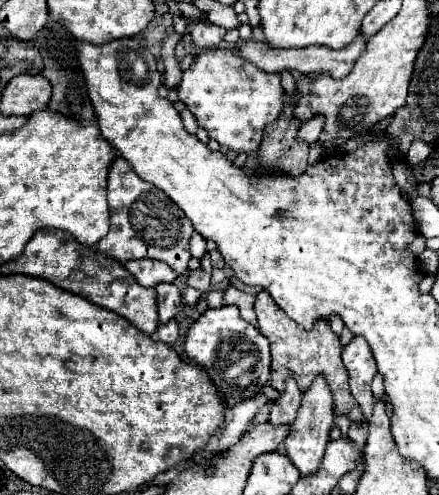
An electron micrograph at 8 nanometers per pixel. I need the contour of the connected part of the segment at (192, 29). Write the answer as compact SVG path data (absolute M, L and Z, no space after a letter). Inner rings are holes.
M186 18L186 22L188 22L188 32L198 48L216 48L222 42L222 36L226 34L224 28L214 26L208 18L204 20Z

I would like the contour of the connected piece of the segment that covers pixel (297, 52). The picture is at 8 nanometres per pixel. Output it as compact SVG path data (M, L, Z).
M362 34L356 36L356 40L352 40L346 48L342 50L330 50L330 48L322 48L322 46L314 46L314 48L290 48L290 50L280 50L280 48L270 48L268 44L260 44L260 42L246 42L238 46L238 52L242 54L244 60L250 60L252 64L256 64L260 70L264 72L280 72L280 70L292 70L292 72L300 72L300 74L320 74L320 72L330 72L332 78L344 78L356 58L366 50L366 40Z

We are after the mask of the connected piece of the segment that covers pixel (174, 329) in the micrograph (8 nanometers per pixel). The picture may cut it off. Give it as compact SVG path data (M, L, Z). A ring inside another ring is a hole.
M170 320L168 324L160 324L158 330L152 334L152 340L160 340L160 342L166 342L166 344L174 344L180 336L180 330L178 330L178 322L176 320Z

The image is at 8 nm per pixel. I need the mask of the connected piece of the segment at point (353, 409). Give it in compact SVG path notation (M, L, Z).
M260 292L256 296L256 316L258 316L258 330L268 338L272 348L272 372L270 372L270 386L278 392L284 392L286 378L294 378L298 382L298 388L306 392L316 376L324 376L328 382L328 388L334 396L334 412L344 414L350 418L350 422L362 424L364 416L350 396L348 390L348 372L342 364L342 344L340 338L330 330L330 324L326 320L318 320L310 332L306 332L300 324L290 320L284 310L280 310L272 296L268 292Z

